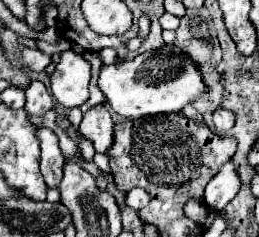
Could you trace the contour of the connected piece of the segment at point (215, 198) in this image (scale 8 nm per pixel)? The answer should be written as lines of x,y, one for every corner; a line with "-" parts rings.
226,163
206,185
204,203
214,211
222,211
224,205
238,193
238,189
240,189
240,177
234,165

